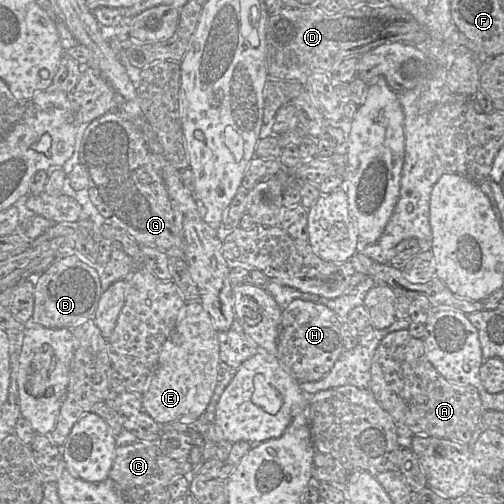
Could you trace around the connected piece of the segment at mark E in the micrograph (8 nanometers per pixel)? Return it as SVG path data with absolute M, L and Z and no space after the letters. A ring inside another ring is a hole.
M186 302L179 311L176 325L163 344L156 369L149 381L146 392L141 396L143 411L158 424L174 421L194 421L204 413L218 382L217 368L219 342L211 317L199 302Z

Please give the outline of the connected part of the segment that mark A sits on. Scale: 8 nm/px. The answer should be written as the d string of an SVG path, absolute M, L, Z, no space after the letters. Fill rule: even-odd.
M408 329L391 332L379 343L372 358L369 390L396 424L406 425L414 435L446 438L468 444L484 412L477 387L444 378L428 360L423 340L414 338Z

